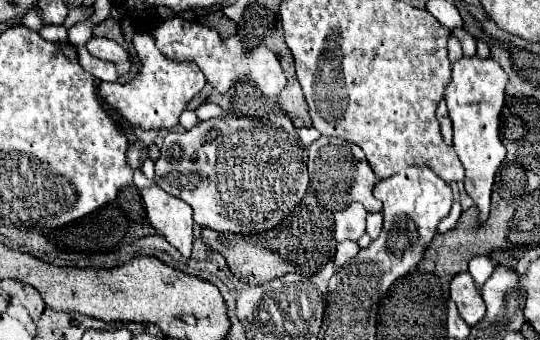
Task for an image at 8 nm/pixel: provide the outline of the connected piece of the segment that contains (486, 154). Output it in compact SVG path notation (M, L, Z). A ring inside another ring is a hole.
M461 57L453 63L453 77L445 93L445 101L449 107L449 115L453 121L453 147L465 167L465 191L475 201L479 209L477 223L483 225L489 217L489 199L491 187L495 181L495 173L505 159L505 147L499 139L499 113L505 101L505 85L507 75L499 65L489 59L479 57Z

